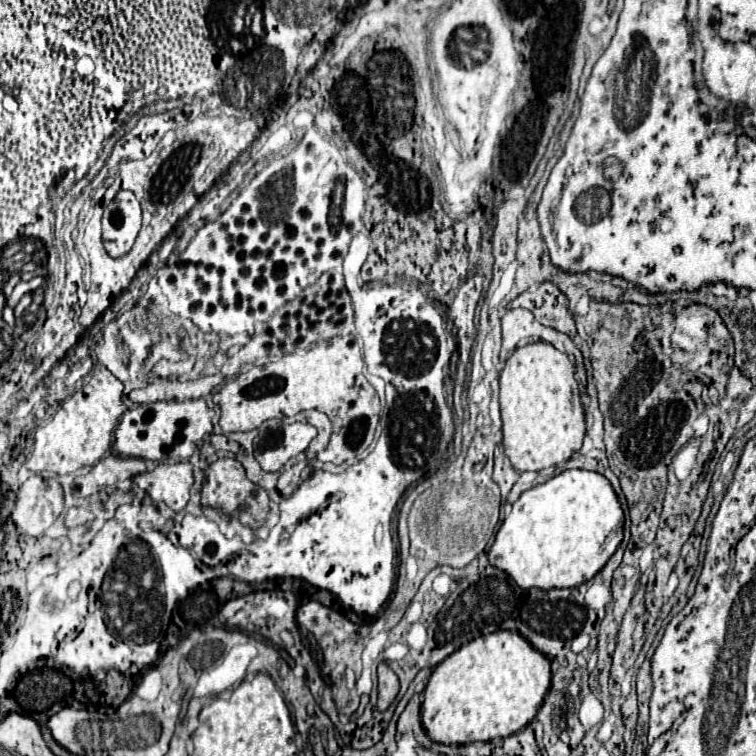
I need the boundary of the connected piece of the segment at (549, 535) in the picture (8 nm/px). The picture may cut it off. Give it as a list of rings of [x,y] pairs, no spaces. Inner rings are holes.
[[[567,469],[551,477],[549,481],[521,493],[521,497],[513,503],[511,513],[503,519],[495,535],[495,541],[487,553],[487,559],[493,567],[511,575],[521,589],[579,587],[603,569],[603,565],[619,547],[621,539],[623,539],[623,511],[615,491],[611,489],[611,483],[601,473],[595,471]]]

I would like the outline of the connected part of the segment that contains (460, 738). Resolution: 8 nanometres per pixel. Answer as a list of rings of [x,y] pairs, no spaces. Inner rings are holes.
[[[495,631],[473,639],[433,669],[423,691],[421,723],[427,735],[443,745],[507,737],[533,721],[549,685],[549,659],[519,633]]]

